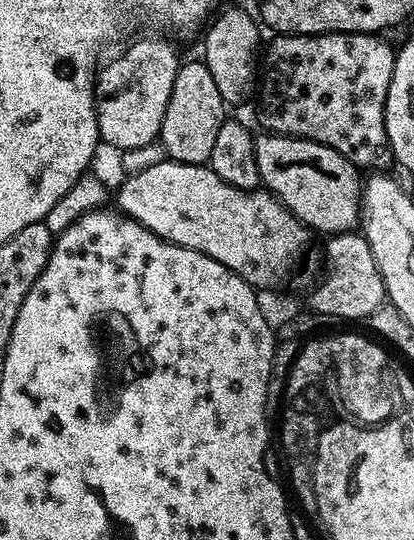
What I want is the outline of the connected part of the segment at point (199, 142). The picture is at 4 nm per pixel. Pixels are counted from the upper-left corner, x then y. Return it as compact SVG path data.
M180 63L157 137L161 148L163 143L162 151L178 164L206 165L213 154L213 142L217 142L217 130L225 116L223 110L225 103L221 91L217 90L217 85L213 82L213 76L205 63Z

